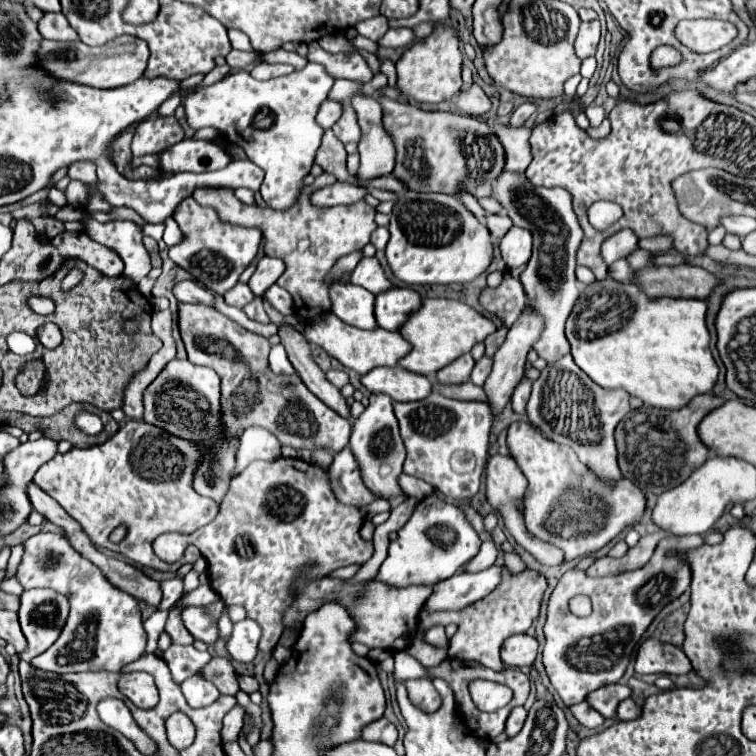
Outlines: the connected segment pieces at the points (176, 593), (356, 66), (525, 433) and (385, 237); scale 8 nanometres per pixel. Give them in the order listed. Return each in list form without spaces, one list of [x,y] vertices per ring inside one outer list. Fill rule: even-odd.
[[[179,577],[161,581],[161,589],[163,589],[163,601],[159,603],[157,609],[167,609],[167,607],[175,605],[175,601],[183,595],[183,581]]]
[[[317,41],[308,44],[307,59],[311,63],[323,65],[327,75],[331,75],[333,79],[355,81],[361,87],[375,77],[375,73],[371,71],[371,67],[365,63],[365,59],[361,55],[357,55],[357,53],[330,54],[324,51]]]
[[[527,421],[511,423],[507,431],[509,455],[517,461],[519,469],[529,481],[525,495],[525,525],[527,531],[549,542],[565,553],[565,561],[593,555],[615,539],[627,525],[641,519],[645,511],[645,495],[629,479],[621,479],[619,487],[609,489],[599,483],[571,447],[563,447],[543,437]],[[597,509],[597,517],[593,515]]]
[[[377,227],[375,231],[373,231],[373,235],[371,235],[371,243],[375,245],[375,249],[385,249],[385,245],[387,245],[387,241],[389,241],[389,231],[387,231],[387,227]]]

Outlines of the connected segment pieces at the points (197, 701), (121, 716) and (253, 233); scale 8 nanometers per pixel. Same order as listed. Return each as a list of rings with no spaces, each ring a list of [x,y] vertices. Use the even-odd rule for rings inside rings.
[[[193,675],[185,683],[181,683],[181,691],[191,707],[207,707],[219,697],[219,689],[209,681],[203,679],[203,675]]]
[[[105,697],[101,699],[101,703],[97,705],[97,713],[101,717],[101,721],[113,729],[117,729],[120,733],[129,737],[137,749],[145,755],[153,755],[157,749],[155,749],[155,743],[137,727],[131,711],[127,709],[127,705],[121,701],[121,699],[115,699],[115,697]]]
[[[193,197],[181,203],[173,219],[179,223],[181,231],[185,233],[185,239],[177,245],[177,265],[187,269],[199,283],[203,283],[213,293],[223,295],[225,291],[229,291],[237,283],[239,275],[247,269],[247,265],[257,255],[261,243],[259,229],[247,229],[247,227],[223,223],[217,217],[215,209],[199,205]]]

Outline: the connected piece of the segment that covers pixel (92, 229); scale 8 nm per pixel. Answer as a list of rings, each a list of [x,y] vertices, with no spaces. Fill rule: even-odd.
[[[85,219],[85,223],[87,223],[87,235],[89,235],[91,239],[95,239],[97,243],[103,243],[105,247],[111,247],[113,251],[117,251],[119,257],[121,257],[123,263],[125,263],[125,271],[123,271],[123,275],[127,275],[129,279],[133,279],[135,285],[139,287],[139,291],[141,291],[145,297],[149,297],[151,287],[153,287],[155,281],[147,277],[147,273],[149,273],[147,265],[151,265],[151,257],[149,257],[145,245],[143,245],[143,241],[141,241],[141,239],[143,239],[143,235],[141,235],[141,227],[135,225],[135,223],[129,223],[129,221],[97,223],[97,221],[93,221],[93,219]]]

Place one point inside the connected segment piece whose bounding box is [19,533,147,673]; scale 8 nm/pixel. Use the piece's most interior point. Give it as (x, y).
(105, 631)

